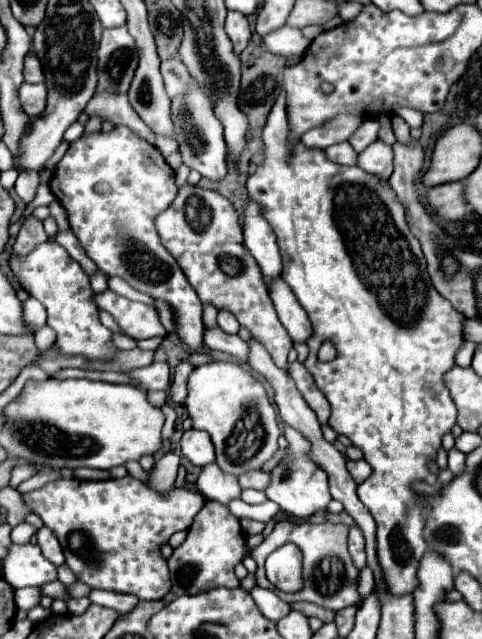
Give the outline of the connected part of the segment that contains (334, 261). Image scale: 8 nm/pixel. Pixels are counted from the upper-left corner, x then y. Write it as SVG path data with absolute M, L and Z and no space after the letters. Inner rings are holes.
M282 90L280 96L276 98L266 126L262 130L262 142L264 142L264 162L256 168L256 172L252 176L248 176L246 182L246 190L248 196L254 204L260 206L262 216L266 218L266 222L272 226L276 238L278 238L278 246L280 246L280 254L282 254L282 262L284 262L284 270L282 270L282 280L290 286L290 290L294 292L294 296L298 298L300 306L306 310L312 328L314 328L314 336L308 340L308 360L304 362L304 366L308 368L308 372L314 376L318 390L326 396L326 400L330 402L332 414L328 424L338 430L338 434L344 434L352 440L354 446L358 446L364 452L364 460L372 466L372 476L358 484L358 498L362 500L362 504L370 510L372 518L376 520L376 554L378 554L378 562L380 562L380 570L382 570L382 580L386 586L386 592L394 594L394 596L404 596L410 594L416 588L416 570L418 570L418 562L426 550L426 542L422 538L422 510L424 510L424 496L418 494L412 486L416 482L422 482L430 470L428 470L428 462L436 460L438 450L442 448L442 438L444 434L448 434L452 430L452 426L456 424L456 416L458 410L446 390L444 384L444 374L456 364L454 356L458 352L458 348L464 342L464 316L458 314L458 310L454 310L450 306L450 302L446 302L446 298L442 298L436 288L430 282L428 270L426 270L426 260L420 248L418 238L410 232L406 220L404 220L404 206L398 202L392 186L388 184L388 180L382 178L374 178L372 174L364 174L358 166L342 166L342 164L334 164L326 158L324 150L314 150L314 148L306 148L300 142L296 142L294 146L288 146L288 114L286 114L286 92ZM322 342L334 342L334 348L338 348L338 354L334 360L330 362L320 362L318 360L318 348L322 346Z

